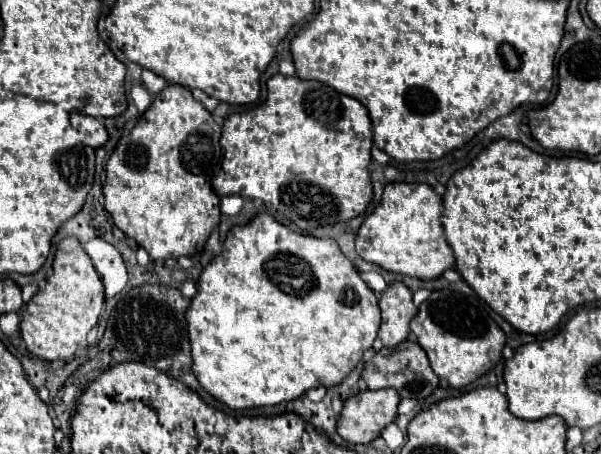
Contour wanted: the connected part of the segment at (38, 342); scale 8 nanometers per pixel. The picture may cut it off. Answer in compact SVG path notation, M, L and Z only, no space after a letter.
M75 237L63 239L57 245L53 275L47 285L29 301L27 311L19 323L21 337L33 357L49 361L69 361L77 349L87 347L87 333L97 325L105 293L101 277L97 275L89 255L83 251Z

